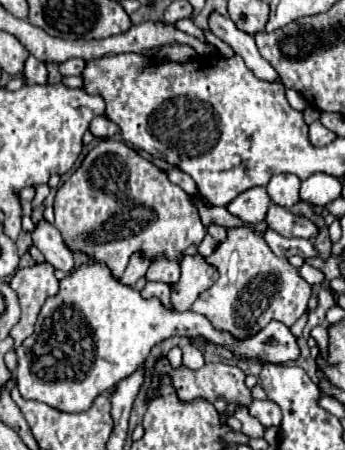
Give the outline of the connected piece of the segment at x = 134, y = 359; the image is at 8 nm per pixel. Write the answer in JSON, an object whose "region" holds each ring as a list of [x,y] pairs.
{"region":[[[92,261],[92,263],[84,263],[84,265],[76,267],[60,281],[60,291],[56,297],[46,299],[46,303],[38,315],[34,333],[28,339],[24,339],[24,343],[18,347],[18,369],[16,369],[18,389],[20,389],[22,397],[44,401],[46,405],[52,405],[66,413],[88,411],[100,393],[112,389],[118,381],[130,377],[144,363],[150,349],[156,343],[160,343],[172,335],[178,335],[178,337],[198,337],[200,335],[208,343],[224,345],[226,349],[230,349],[236,355],[260,357],[268,363],[292,361],[300,353],[296,337],[280,321],[270,321],[258,335],[248,337],[246,341],[236,341],[234,337],[228,337],[228,333],[220,333],[220,331],[212,329],[212,325],[206,321],[206,317],[202,317],[198,313],[192,313],[192,311],[176,313],[174,309],[164,307],[158,299],[144,299],[140,295],[140,291],[136,291],[130,285],[120,283],[112,275],[112,271],[108,269],[106,263]]]}

